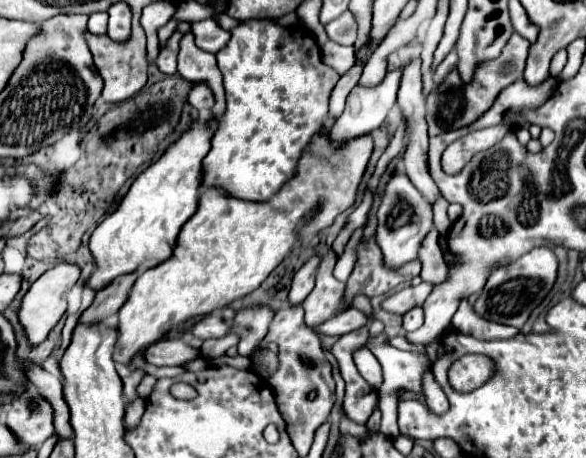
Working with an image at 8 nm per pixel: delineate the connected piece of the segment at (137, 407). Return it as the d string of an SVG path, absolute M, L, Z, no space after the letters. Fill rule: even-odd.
M136 399L136 401L128 403L128 407L126 407L126 427L128 429L138 427L138 423L140 423L140 419L144 415L144 409L146 409L146 405L144 405L142 399Z

